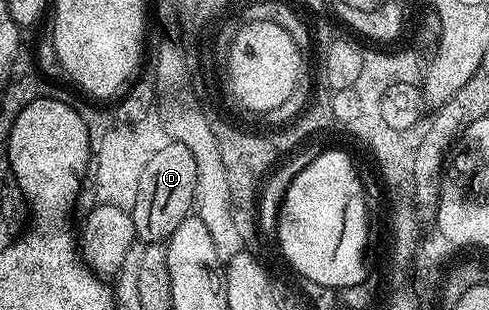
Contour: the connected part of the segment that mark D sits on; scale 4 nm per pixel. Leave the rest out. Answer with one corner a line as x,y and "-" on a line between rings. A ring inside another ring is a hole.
171,142
165,149
160,149
154,156
145,160
143,177
139,177
139,193
135,193
135,205
131,208
133,224
137,239
146,243
165,243
179,229
185,219
190,218
194,210
193,194
196,185
196,163
191,155
191,150
183,144

